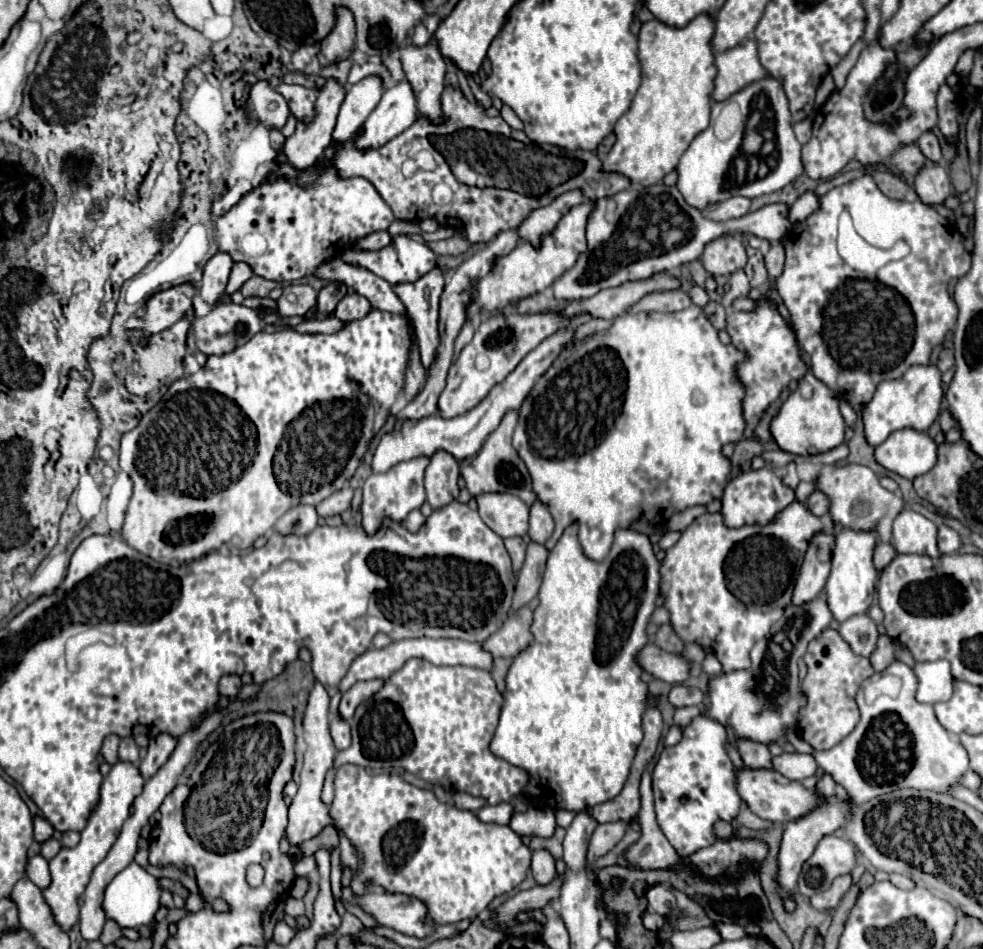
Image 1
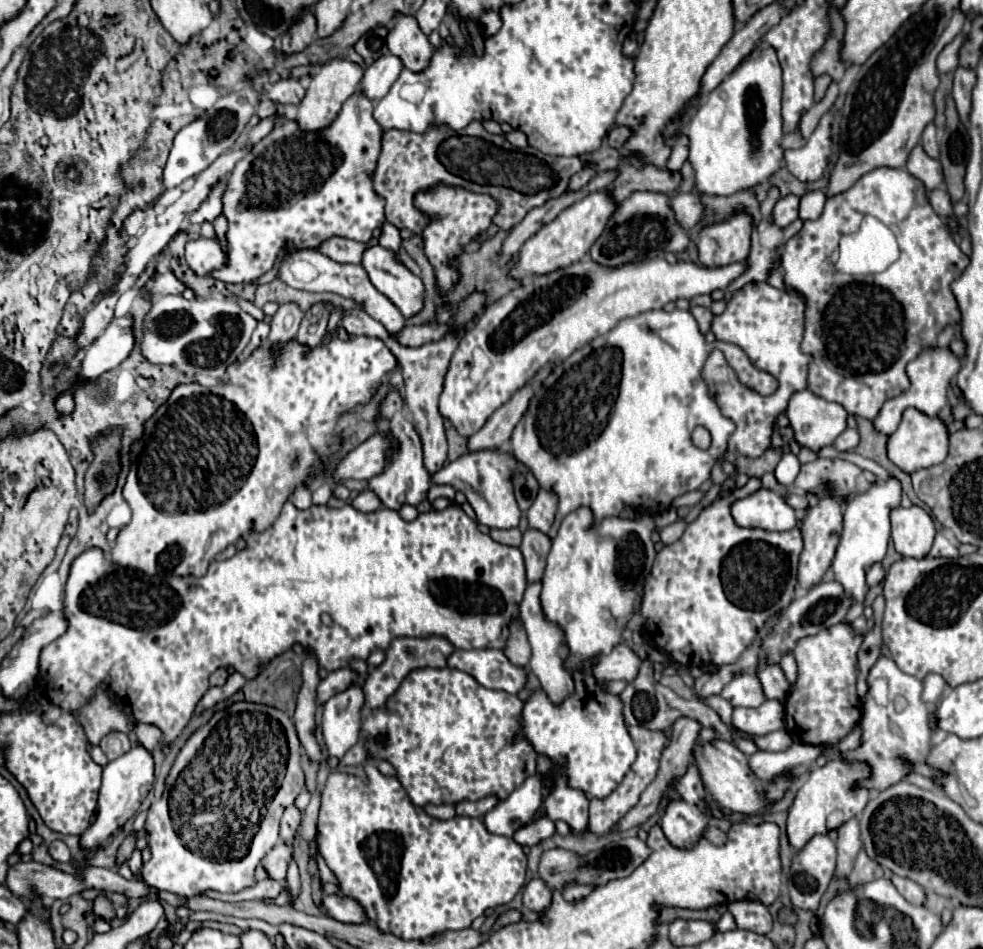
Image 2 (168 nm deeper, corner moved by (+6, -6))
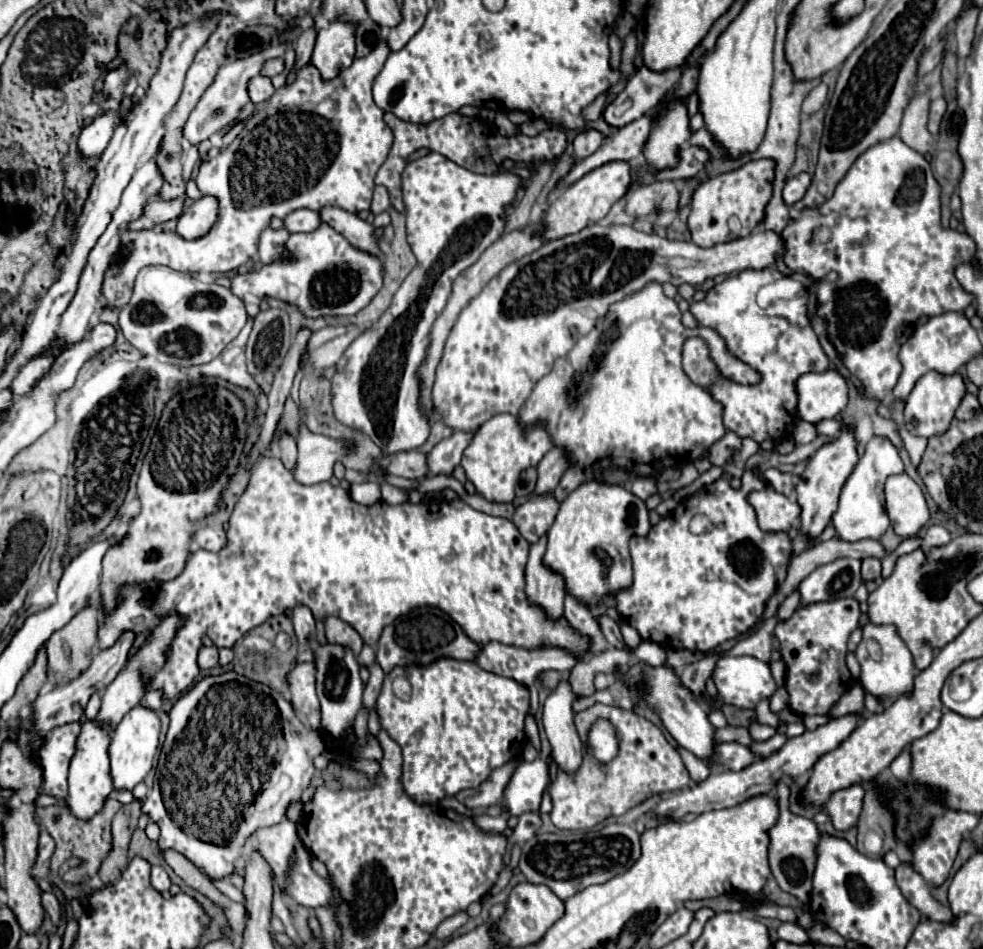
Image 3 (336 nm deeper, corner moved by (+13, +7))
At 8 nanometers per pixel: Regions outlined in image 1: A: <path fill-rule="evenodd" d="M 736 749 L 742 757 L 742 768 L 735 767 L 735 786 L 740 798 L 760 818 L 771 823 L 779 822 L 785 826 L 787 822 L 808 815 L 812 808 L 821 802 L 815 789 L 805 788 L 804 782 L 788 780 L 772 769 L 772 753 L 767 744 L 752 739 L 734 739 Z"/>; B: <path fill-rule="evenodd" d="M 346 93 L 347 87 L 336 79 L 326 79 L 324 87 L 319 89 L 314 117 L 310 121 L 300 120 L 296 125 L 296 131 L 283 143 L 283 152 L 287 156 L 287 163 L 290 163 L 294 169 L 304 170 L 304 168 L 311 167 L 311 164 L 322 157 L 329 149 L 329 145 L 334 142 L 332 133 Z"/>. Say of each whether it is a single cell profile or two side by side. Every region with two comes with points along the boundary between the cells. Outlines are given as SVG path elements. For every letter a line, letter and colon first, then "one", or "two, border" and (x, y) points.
A: two, border (744, 765), (753, 768), (766, 767), (771, 769)
B: one

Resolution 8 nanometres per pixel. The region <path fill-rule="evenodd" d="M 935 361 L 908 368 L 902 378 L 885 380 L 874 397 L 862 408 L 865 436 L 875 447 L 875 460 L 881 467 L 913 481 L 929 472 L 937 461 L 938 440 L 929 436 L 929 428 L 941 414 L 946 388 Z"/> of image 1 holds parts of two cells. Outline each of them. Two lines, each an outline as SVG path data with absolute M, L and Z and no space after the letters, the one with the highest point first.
M935 361L928 364L916 364L908 368L902 378L885 380L876 388L874 397L862 408L862 420L865 436L873 447L879 446L896 430L914 428L919 432L928 431L941 414L946 388L942 382L942 372Z
M904 428L892 432L882 444L875 446L875 460L881 467L899 476L913 481L929 472L937 461L938 440L929 436L928 431L919 432L914 428Z

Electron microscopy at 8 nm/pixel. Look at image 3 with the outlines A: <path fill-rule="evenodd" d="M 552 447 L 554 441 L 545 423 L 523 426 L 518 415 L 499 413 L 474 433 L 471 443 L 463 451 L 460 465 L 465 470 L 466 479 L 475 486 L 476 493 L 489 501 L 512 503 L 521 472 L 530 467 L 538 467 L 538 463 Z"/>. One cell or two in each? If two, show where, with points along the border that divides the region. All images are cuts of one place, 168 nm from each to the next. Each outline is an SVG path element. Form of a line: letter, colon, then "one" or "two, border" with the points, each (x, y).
A: one

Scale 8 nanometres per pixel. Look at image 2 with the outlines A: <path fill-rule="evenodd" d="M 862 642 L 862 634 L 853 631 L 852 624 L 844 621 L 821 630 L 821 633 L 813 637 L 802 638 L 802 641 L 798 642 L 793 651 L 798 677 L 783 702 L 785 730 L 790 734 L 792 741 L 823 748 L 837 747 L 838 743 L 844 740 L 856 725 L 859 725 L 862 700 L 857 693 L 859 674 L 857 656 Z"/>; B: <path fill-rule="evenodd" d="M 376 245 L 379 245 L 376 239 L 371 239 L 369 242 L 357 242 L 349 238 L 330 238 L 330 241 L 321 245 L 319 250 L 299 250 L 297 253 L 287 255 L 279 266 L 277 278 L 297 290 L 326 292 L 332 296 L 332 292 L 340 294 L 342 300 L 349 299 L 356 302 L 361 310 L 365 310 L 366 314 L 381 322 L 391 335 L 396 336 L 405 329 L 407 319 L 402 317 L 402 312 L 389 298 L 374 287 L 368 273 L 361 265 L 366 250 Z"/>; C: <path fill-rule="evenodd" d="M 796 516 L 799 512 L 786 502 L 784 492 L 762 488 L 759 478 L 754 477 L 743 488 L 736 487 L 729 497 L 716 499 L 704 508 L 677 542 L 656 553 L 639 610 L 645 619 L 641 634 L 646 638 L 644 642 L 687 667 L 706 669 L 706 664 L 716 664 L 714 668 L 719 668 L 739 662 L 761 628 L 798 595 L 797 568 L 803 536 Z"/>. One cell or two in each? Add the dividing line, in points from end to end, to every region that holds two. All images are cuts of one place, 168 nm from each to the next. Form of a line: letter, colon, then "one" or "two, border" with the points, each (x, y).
A: one
B: two, border (318, 251), (342, 263), (360, 264)
C: two, border (759, 488), (736, 498), (729, 505), (731, 517), (739, 527), (776, 531), (798, 525)

